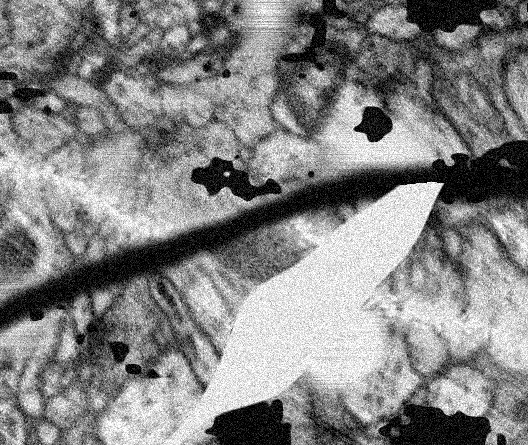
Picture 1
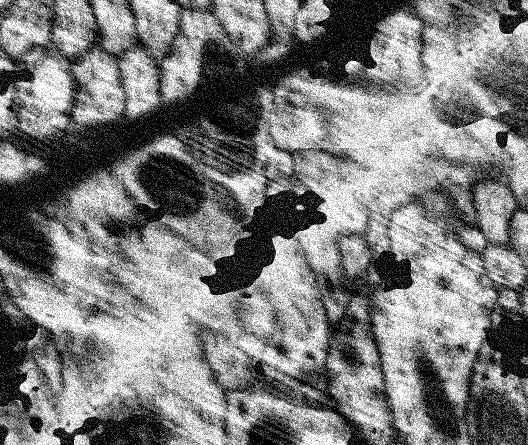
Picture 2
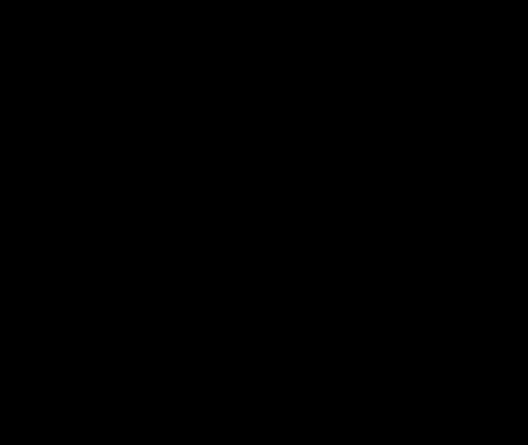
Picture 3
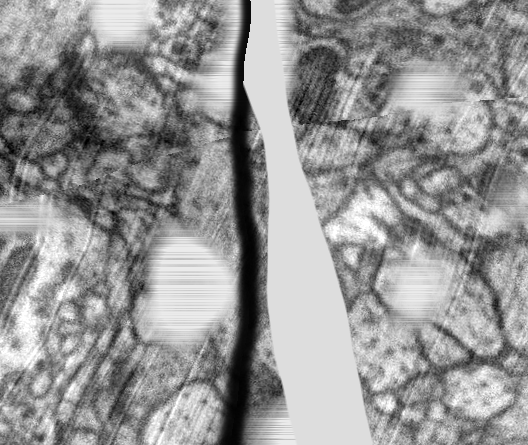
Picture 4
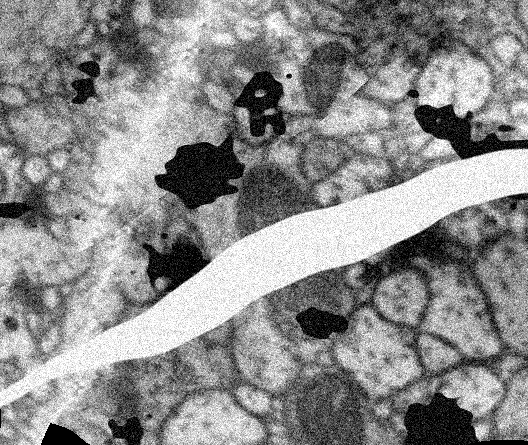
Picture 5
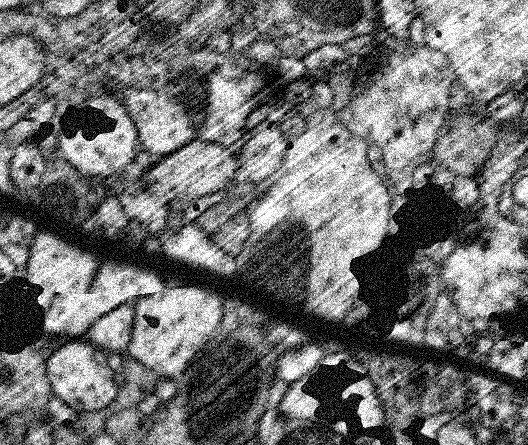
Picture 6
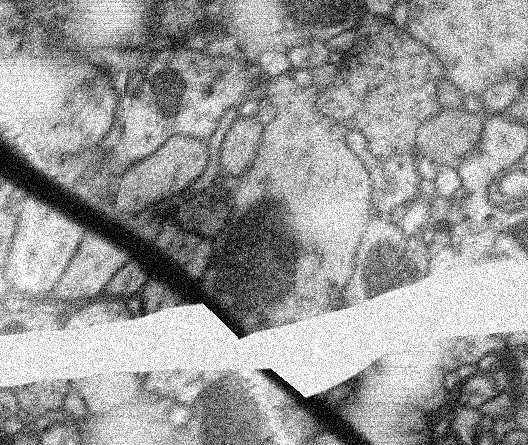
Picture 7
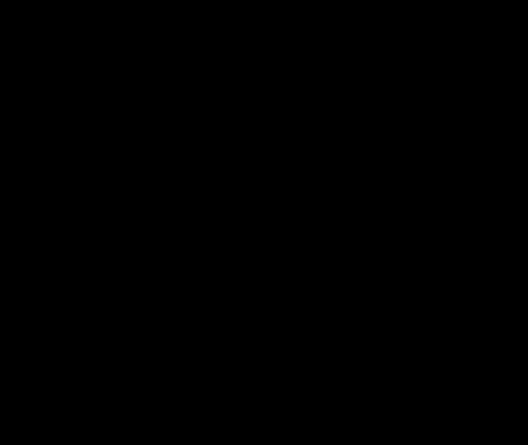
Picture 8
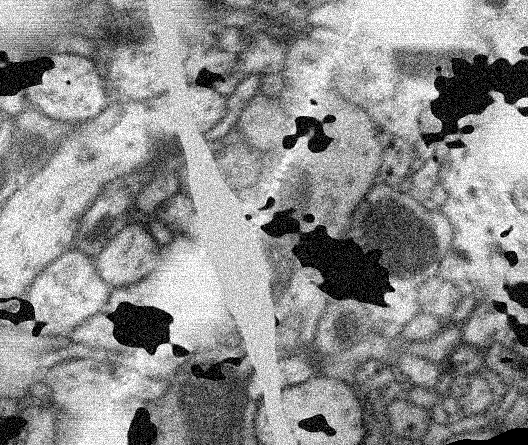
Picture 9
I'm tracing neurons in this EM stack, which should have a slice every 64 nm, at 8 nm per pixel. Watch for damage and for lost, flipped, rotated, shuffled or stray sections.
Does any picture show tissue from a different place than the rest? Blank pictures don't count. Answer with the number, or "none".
2

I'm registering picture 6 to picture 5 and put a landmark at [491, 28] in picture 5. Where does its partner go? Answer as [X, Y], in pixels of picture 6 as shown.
[60, 86]

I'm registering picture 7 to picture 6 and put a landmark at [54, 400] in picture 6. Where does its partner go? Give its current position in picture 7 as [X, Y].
[77, 404]

